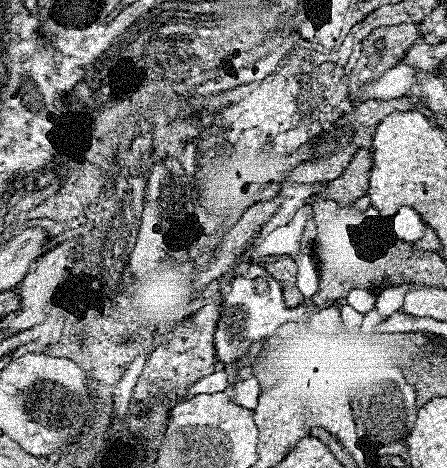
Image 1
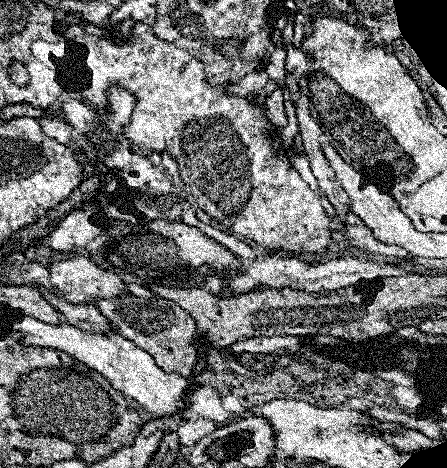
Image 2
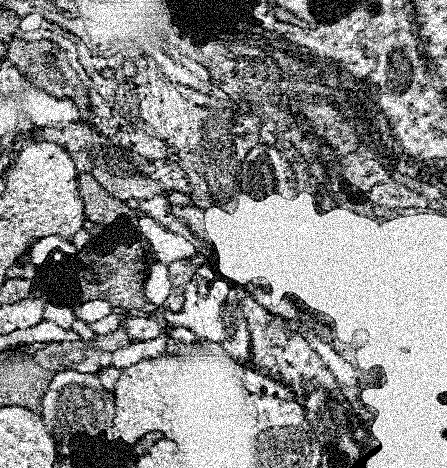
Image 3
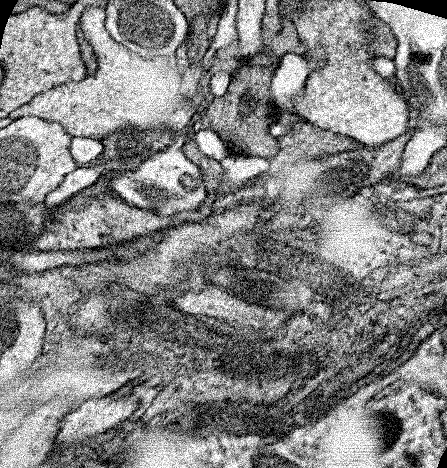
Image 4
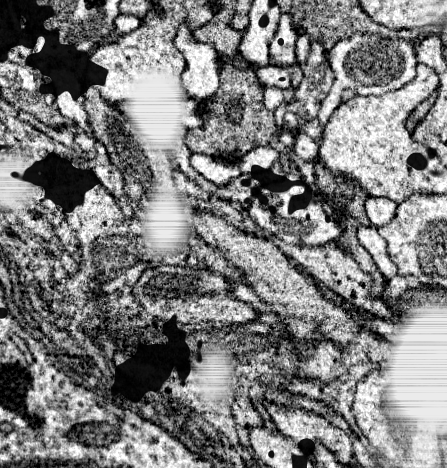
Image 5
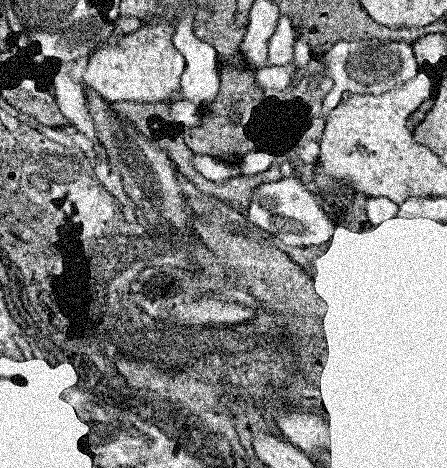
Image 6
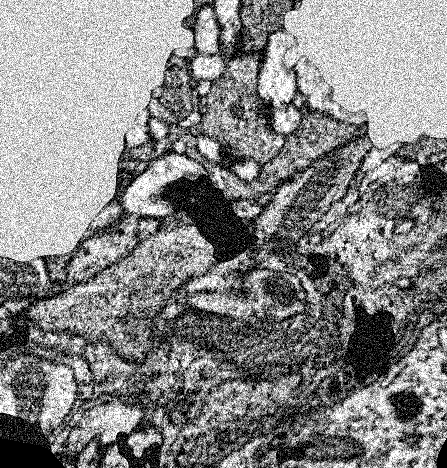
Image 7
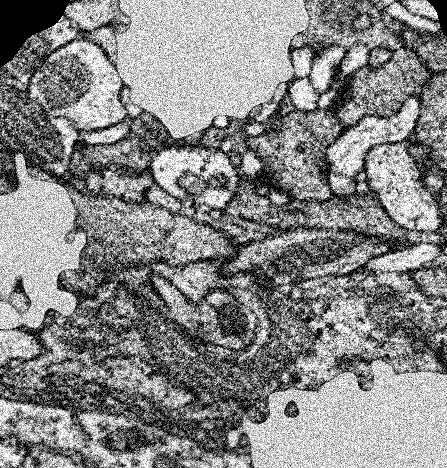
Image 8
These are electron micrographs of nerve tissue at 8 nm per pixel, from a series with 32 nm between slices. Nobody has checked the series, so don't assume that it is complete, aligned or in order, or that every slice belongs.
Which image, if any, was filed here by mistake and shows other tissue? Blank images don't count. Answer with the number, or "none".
2

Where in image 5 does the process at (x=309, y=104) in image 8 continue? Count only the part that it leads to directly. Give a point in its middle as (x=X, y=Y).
(x=269, y=76)

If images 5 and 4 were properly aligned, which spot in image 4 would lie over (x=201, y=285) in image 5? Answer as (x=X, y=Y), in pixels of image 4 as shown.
(x=238, y=286)

